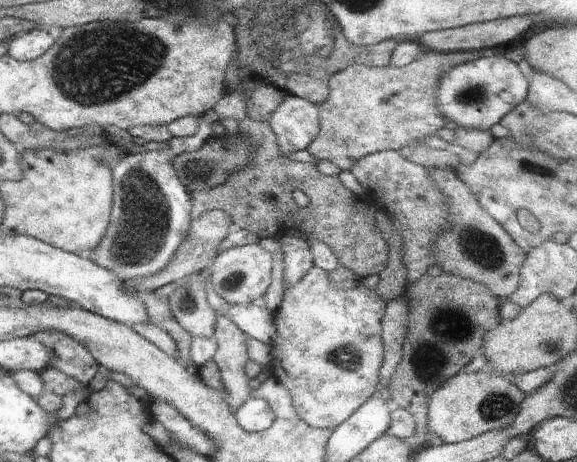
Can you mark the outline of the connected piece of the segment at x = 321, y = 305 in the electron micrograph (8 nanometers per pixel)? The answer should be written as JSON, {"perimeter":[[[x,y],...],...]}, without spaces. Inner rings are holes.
{"perimeter":[[[317,266],[311,268],[293,289],[285,292],[280,306],[275,310],[277,337],[272,344],[267,368],[289,391],[298,416],[306,424],[333,431],[377,391],[384,356],[381,323],[385,308],[386,301],[375,289],[361,283],[349,289],[339,289],[324,269]],[[325,345],[337,345],[337,349],[325,355]]]}

